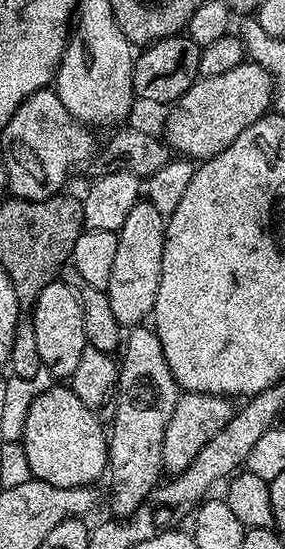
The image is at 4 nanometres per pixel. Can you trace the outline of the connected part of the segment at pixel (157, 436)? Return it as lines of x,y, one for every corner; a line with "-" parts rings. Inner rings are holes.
140,324
128,329
121,347
119,368
119,395
115,419
109,424
107,461
111,478
112,515
131,515
153,492
164,477
161,460
161,444
165,444
165,428
181,393
169,364
165,364
165,352
161,352
161,340
150,325

